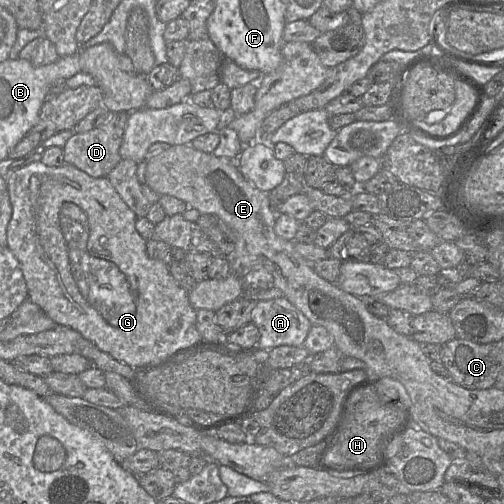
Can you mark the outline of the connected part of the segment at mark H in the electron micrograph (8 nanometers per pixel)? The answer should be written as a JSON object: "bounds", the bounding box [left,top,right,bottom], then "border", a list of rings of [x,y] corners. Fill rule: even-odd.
{"bounds":[319,387,404,470],"border":[[[374,387],[357,390],[350,397],[343,425],[331,442],[331,447],[319,457],[319,463],[335,469],[359,470],[374,464],[378,459],[378,444],[383,435],[403,420],[404,407],[379,398]]]}

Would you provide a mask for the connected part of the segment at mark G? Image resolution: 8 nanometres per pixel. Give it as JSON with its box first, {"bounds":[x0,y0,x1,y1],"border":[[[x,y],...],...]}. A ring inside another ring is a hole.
{"bounds":[6,161,202,369],"border":[[[36,161],[11,172],[6,177],[6,183],[12,206],[12,215],[7,227],[6,246],[20,264],[27,285],[28,299],[37,304],[57,324],[56,326],[67,326],[78,331],[97,348],[133,369],[143,364],[163,361],[179,349],[202,338],[196,327],[197,310],[190,304],[189,292],[172,277],[166,261],[152,259],[148,256],[147,240],[138,233],[135,227],[136,214],[122,200],[107,177],[91,177],[67,163],[58,167],[50,167],[41,161]]]}

